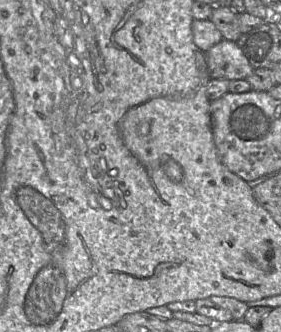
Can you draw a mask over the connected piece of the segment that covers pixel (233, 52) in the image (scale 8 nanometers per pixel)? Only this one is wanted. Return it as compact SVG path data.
M224 38L206 52L206 59L211 79L246 79L254 70L238 44Z

